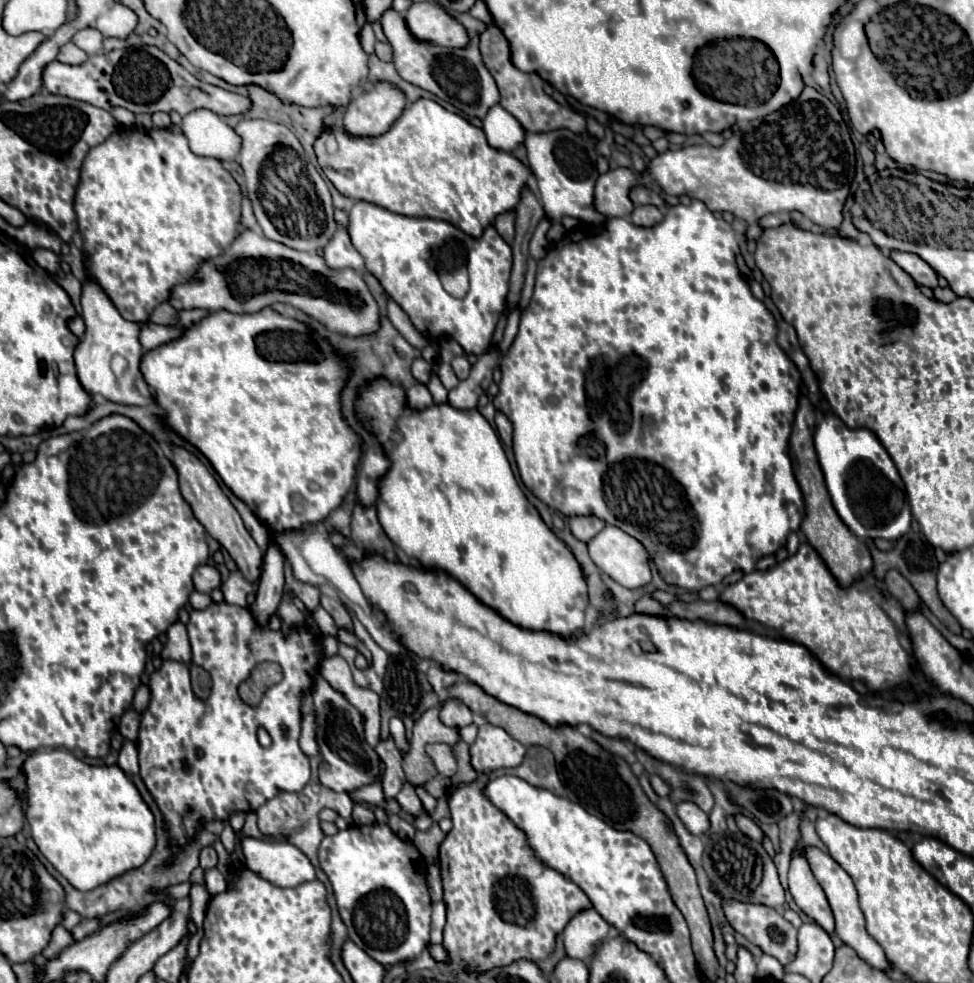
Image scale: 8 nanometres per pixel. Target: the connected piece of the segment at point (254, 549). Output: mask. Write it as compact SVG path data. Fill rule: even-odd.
M170 445L170 449L172 449L174 467L176 467L178 477L180 477L180 491L184 495L184 499L190 503L196 519L204 525L204 529L222 547L228 549L228 553L232 555L232 559L236 561L236 565L244 573L244 577L250 579L250 581L258 581L258 577L260 577L260 565L262 565L262 551L254 543L254 539L250 537L250 533L246 531L246 527L244 527L238 511L230 503L230 499L224 495L224 491L218 485L218 481L214 479L214 475L206 469L206 465L196 455L192 455L188 449L178 447L178 445Z

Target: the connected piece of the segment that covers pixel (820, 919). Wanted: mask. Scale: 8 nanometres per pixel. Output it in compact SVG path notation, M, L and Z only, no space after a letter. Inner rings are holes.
M798 843L792 849L788 885L790 885L790 893L796 901L796 905L810 919L814 919L826 933L832 933L834 931L834 917L832 917L828 899L824 897L824 891L820 889L818 881L814 879L814 875L810 871L802 843Z

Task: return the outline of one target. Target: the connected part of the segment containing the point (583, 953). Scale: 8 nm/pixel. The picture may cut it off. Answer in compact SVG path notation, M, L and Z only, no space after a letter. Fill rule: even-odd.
M594 907L582 909L576 913L562 931L562 941L566 953L574 959L588 963L596 951L596 947L612 933L610 925L598 915Z

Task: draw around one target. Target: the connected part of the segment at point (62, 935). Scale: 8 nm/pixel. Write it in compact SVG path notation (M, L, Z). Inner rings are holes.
M60 925L60 927L56 927L56 929L54 929L54 933L52 933L52 941L50 941L50 945L44 949L44 953L42 953L42 955L44 955L46 959L58 957L58 955L60 955L60 951L62 951L64 947L72 945L72 943L74 943L72 933Z

